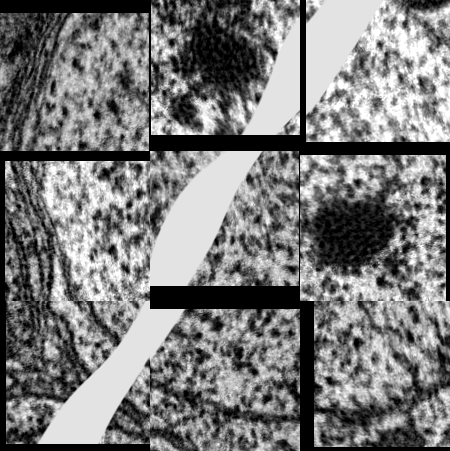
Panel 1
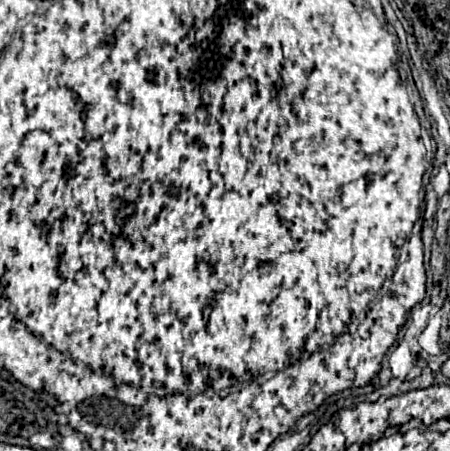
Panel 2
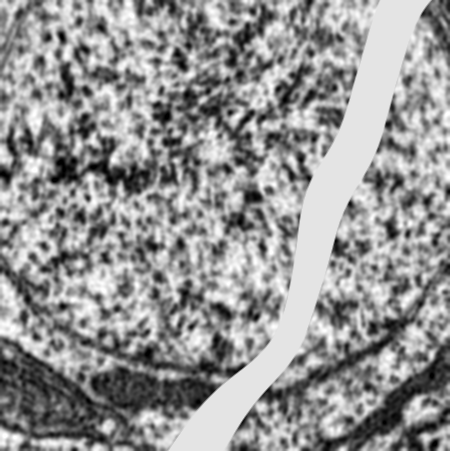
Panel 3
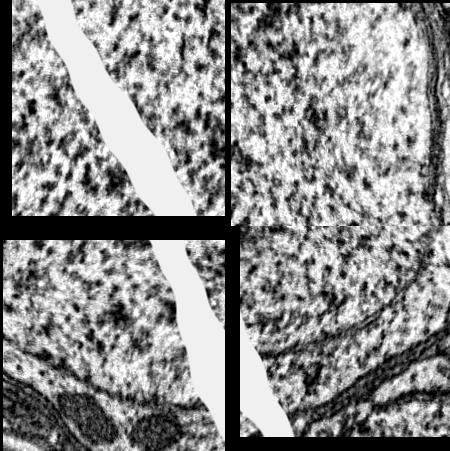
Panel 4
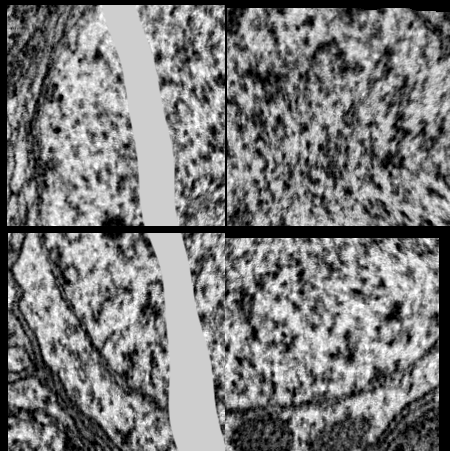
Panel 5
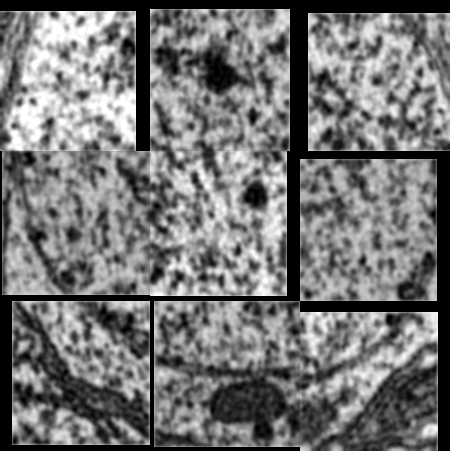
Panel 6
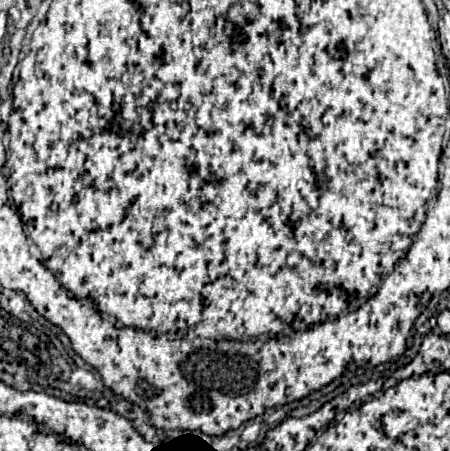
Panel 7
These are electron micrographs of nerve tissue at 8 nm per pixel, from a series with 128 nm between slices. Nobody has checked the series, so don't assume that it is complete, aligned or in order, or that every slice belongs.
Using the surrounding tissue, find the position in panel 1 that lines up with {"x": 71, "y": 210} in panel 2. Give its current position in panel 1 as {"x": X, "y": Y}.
{"x": 404, "y": 238}

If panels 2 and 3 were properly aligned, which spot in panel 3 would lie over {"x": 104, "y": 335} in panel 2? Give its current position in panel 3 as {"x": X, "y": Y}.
{"x": 131, "y": 323}

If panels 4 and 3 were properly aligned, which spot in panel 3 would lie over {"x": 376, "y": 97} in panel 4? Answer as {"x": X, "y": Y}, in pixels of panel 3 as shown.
{"x": 410, "y": 100}

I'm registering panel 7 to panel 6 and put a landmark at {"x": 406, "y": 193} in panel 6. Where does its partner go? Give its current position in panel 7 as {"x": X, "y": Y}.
{"x": 41, "y": 148}

